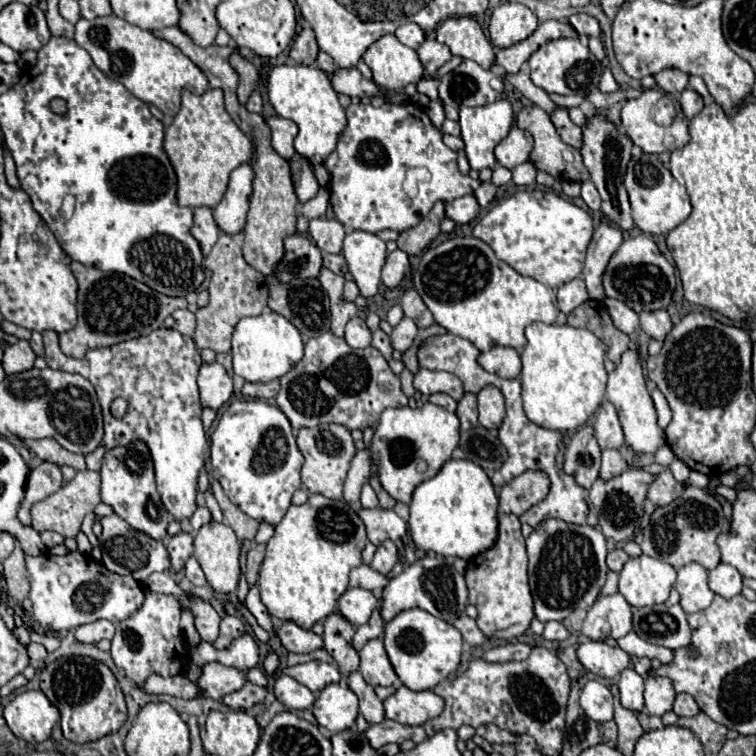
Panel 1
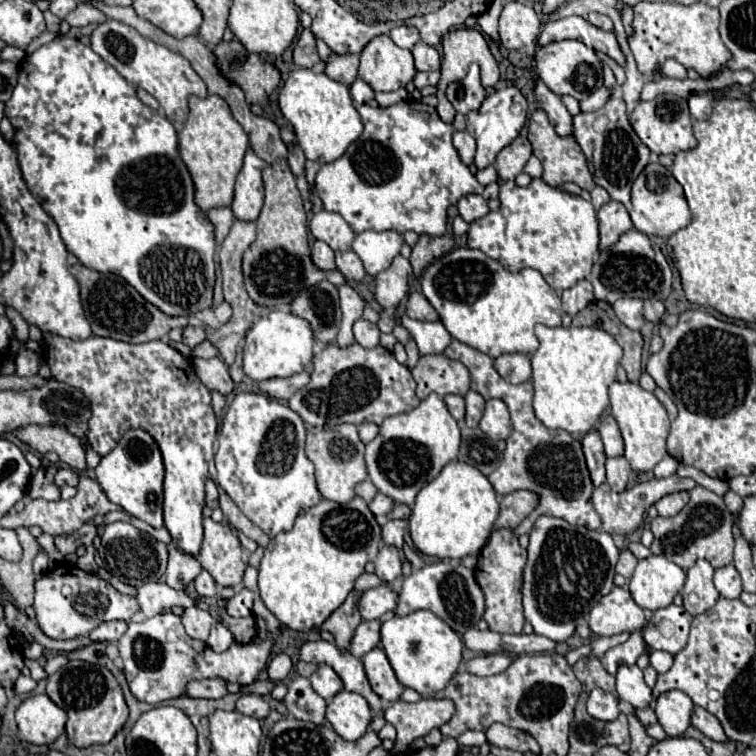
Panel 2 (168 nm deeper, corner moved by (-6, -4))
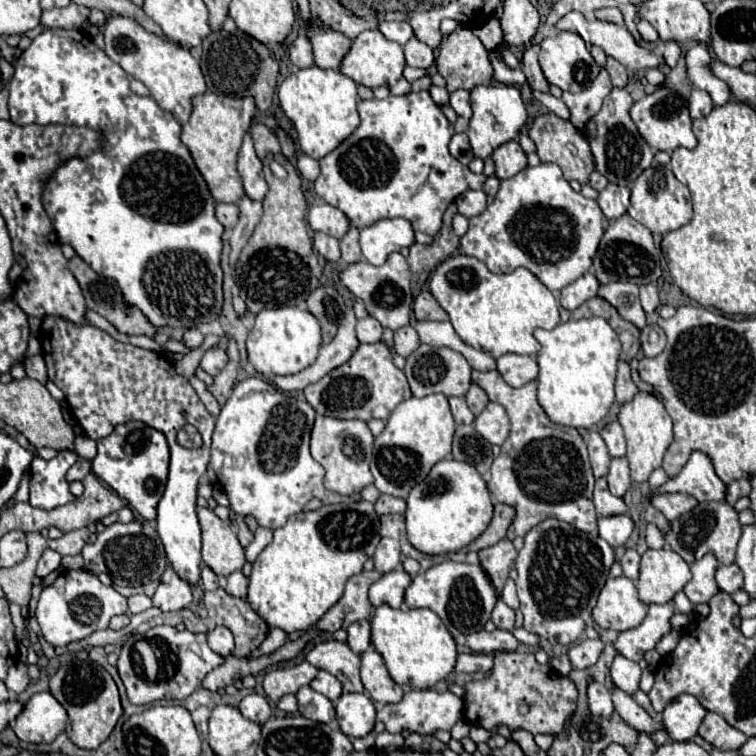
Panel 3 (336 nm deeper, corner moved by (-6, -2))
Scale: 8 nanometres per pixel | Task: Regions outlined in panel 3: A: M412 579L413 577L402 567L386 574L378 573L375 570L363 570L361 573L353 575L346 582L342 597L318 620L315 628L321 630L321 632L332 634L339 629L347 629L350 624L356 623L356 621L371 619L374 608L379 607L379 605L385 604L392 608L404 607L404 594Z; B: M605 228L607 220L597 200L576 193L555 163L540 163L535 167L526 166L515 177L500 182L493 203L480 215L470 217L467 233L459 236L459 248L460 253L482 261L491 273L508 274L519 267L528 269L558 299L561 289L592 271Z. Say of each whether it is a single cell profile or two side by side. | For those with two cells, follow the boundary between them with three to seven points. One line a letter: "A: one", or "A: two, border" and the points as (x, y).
A: two, border (382, 574), (368, 588), (368, 599), (374, 607)
B: one

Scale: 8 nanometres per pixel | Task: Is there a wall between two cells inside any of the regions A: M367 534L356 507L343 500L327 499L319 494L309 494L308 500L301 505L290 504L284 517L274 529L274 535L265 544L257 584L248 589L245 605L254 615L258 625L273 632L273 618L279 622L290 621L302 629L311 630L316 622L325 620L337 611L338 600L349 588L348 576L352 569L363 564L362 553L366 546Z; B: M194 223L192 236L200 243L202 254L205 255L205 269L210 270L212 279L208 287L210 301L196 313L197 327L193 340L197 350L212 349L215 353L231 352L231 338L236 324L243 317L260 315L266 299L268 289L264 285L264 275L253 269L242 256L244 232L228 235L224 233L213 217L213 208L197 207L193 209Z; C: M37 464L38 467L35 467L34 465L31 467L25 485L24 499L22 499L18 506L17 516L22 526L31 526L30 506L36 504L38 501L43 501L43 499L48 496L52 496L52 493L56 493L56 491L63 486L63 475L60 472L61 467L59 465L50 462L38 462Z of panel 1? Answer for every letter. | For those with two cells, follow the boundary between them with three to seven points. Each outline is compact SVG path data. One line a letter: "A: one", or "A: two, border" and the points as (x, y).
A: two, border (257, 584), (260, 600), (272, 618)
B: two, border (223, 232), (215, 241), (207, 256)
C: one

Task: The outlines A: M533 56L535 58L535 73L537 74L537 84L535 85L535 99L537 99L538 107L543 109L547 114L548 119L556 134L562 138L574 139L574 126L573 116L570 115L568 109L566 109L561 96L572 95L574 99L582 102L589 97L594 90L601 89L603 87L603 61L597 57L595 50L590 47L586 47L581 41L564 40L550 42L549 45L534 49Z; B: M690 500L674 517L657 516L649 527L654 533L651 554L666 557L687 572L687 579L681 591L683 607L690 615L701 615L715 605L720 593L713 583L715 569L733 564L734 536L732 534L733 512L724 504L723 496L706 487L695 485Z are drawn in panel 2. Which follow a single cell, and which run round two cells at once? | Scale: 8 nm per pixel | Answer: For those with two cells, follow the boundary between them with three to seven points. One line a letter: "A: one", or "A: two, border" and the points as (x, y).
A: two, border (538, 78), (549, 88), (560, 96)
B: two, border (714, 569), (703, 558), (699, 558), (686, 571)

